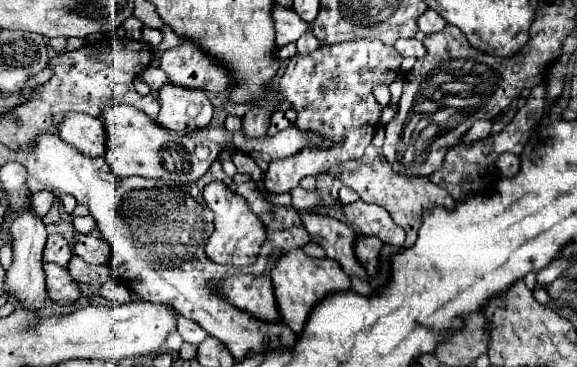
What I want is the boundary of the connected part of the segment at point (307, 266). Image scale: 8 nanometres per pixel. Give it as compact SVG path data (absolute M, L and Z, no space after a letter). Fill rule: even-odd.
M291 248L291 250L283 252L283 256L277 258L273 264L271 280L273 280L279 316L283 322L287 322L287 326L291 326L295 330L295 334L299 334L299 330L303 330L303 324L305 324L311 308L321 298L325 298L325 294L351 288L351 278L343 272L339 262L333 262L331 258L307 256L303 252L303 248Z

